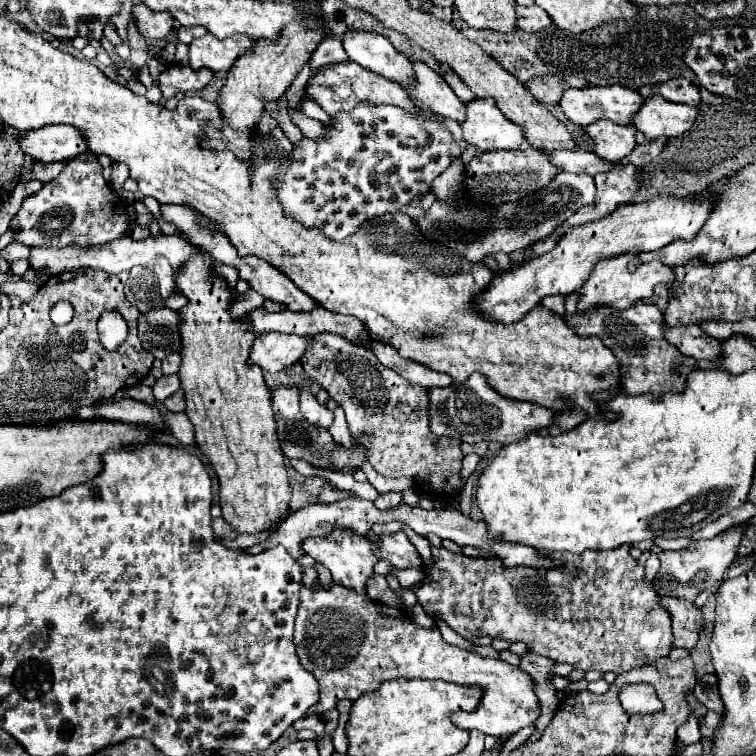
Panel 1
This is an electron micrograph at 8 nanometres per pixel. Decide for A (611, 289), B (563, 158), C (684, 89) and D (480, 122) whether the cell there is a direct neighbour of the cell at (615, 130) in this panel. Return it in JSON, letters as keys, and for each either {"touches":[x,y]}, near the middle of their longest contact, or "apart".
{"A":"apart","B":{"touches":[603,158]},"C":"apart","D":"apart"}

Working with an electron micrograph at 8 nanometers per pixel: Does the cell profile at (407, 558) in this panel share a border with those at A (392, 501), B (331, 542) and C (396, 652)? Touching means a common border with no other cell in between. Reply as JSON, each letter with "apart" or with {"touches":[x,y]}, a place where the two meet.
{"A":"apart","B":{"touches":[376,553]},"C":"apart"}

